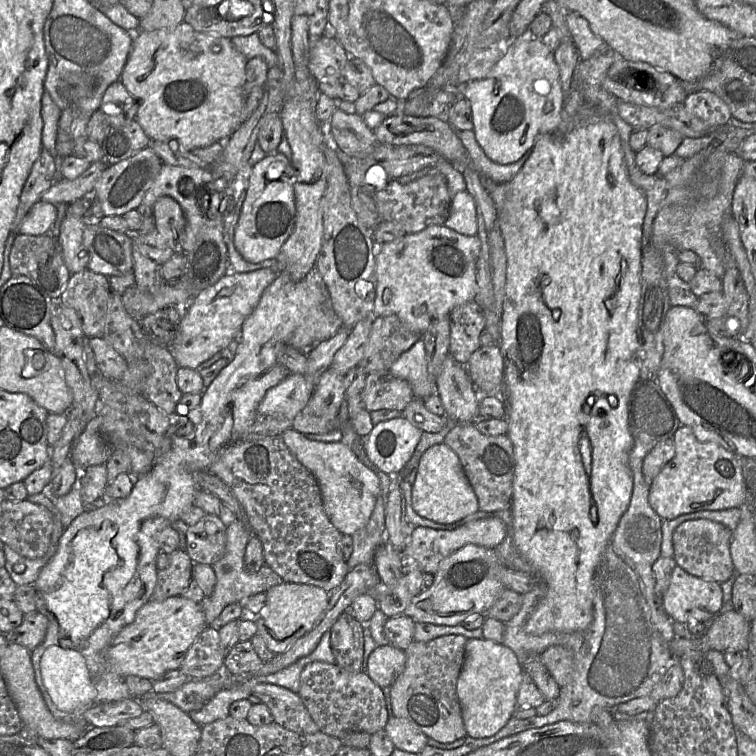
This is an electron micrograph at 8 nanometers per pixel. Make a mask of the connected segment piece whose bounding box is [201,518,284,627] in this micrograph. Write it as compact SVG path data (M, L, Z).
M239 518L226 528L225 553L220 560L212 565L216 575L214 590L210 596L205 596L201 602L208 627L212 625L229 604L239 603L256 593L266 592L269 588L284 583L284 580L267 565L263 565L254 573L250 573L245 569L244 556L251 534L252 531L248 525Z

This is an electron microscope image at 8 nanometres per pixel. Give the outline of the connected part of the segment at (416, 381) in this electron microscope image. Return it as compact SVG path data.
M419 339L409 350L391 365L389 371L396 377L406 380L414 397L425 399L437 394L436 379L428 373L423 339Z

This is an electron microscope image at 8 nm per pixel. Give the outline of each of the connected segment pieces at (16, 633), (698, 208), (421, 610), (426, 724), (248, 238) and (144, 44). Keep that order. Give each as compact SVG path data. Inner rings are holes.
M38 610L24 614L22 623L6 633L8 644L15 643L33 651L44 640L48 630L47 617Z
M600 86L598 103L594 108L597 108L600 114L607 114L617 127L627 174L630 180L641 189L646 198L647 207L643 222L643 246L647 242L652 242L662 253L664 277L668 287L671 307L683 306L694 309L698 298L692 292L689 284L680 279L676 272L677 265L680 262L677 257L677 251L681 249L693 251L700 260L699 268L712 272L719 279L723 278L726 269L715 250L715 243L721 239L722 221L726 216L732 214L734 189L739 177L743 174L746 162L735 153L727 153L722 165L717 195L701 204L686 205L685 198L690 194L690 181L698 167L703 163L706 152L697 153L684 160L680 167L664 176L659 176L657 173L654 175L644 174L638 168L635 160L636 153L629 144L633 127L618 114L618 103L619 99L617 97Z
M467 544L446 557L439 565L434 580L427 590L414 597L404 614L415 622L435 625L457 626L474 614L485 614L504 590L498 579L498 565L501 563L494 549Z
M445 635L429 642L413 641L405 650L405 669L390 687L394 716L408 720L427 737L441 743L467 736L457 695L467 640L462 635Z
M276 151L267 154L252 166L249 185L234 232L234 245L242 257L251 263L273 261L295 226L296 205L294 195L295 170L286 156ZM274 162L284 163L283 174L277 180L266 179L267 168Z
M183 21L173 27L136 31L120 81L139 99L136 120L151 140L163 142L175 140L180 147L192 151L216 142L225 142L243 123L247 61L230 39L198 32Z

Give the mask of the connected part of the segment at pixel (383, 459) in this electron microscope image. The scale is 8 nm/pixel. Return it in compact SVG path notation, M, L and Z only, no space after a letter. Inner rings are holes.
M401 415L375 424L364 439L364 450L379 470L398 475L411 459L421 434Z

